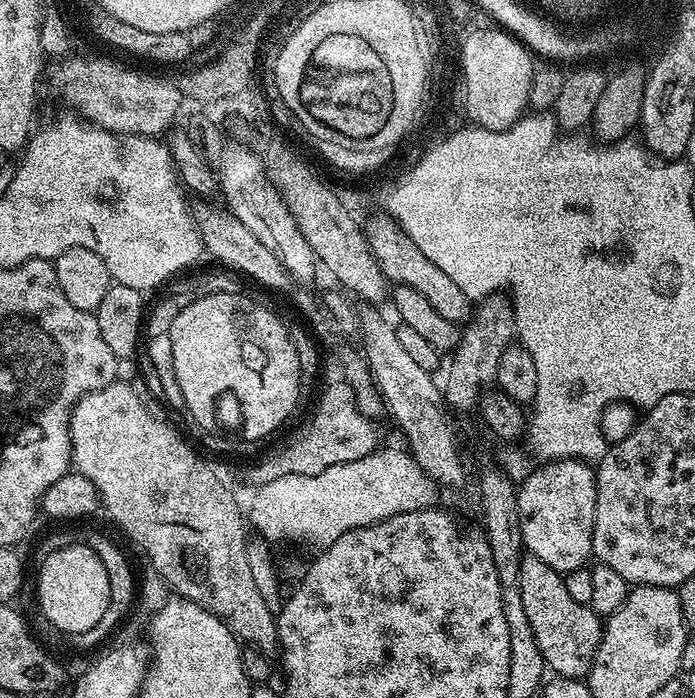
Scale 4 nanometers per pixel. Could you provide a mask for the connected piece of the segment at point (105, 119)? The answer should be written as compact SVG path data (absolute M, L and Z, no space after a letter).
M74 54L69 55L63 63L60 77L56 80L57 86L77 108L75 111L97 128L116 132L120 136L160 138L173 127L171 124L180 112L182 95L163 75L147 76L144 73L147 71L136 66L127 68L124 64L116 65L112 60L83 60Z

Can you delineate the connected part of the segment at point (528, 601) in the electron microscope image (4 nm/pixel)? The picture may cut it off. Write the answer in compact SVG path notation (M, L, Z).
M526 554L520 559L518 586L522 594L522 610L530 622L530 630L542 650L542 658L556 676L587 677L592 659L600 645L601 617L587 604L574 602L564 585L564 576L554 571L542 558Z

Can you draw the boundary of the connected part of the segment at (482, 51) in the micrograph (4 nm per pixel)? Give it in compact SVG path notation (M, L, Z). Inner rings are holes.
M499 27L494 32L482 32L465 51L466 76L470 78L472 117L488 124L488 128L513 128L529 107L530 82L534 57L521 40Z

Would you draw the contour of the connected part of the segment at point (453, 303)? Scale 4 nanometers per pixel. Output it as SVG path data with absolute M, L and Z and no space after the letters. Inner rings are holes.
M374 216L376 217L366 224L366 235L376 265L380 267L384 277L393 285L418 290L418 294L422 294L422 298L426 298L426 302L430 302L430 306L434 306L434 310L442 314L442 318L446 318L451 324L463 325L474 311L473 301L462 294L462 290L458 290L458 286L450 279L450 274L445 274L439 266L434 266L434 262L430 262L430 258L426 258L426 254L422 254L422 250L414 246L412 239L391 216Z

